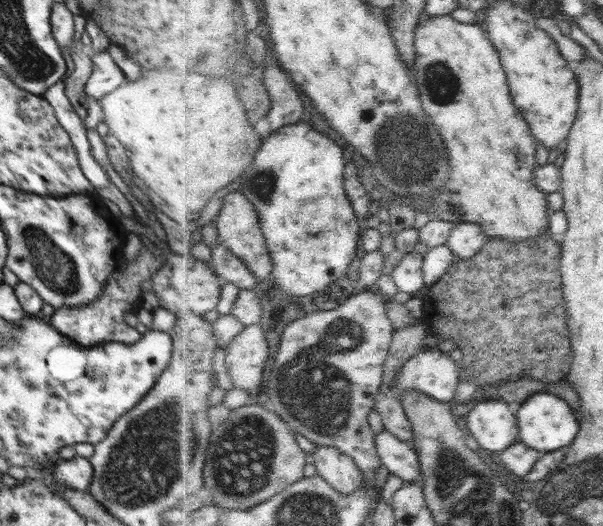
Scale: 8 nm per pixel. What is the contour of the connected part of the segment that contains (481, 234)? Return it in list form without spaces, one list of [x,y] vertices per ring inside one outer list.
[[[468,222],[454,228],[448,244],[457,258],[469,260],[476,257],[489,240],[483,225]]]

